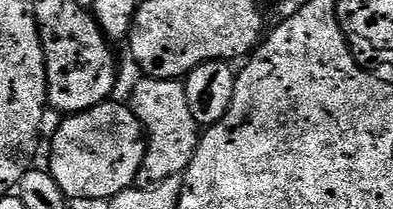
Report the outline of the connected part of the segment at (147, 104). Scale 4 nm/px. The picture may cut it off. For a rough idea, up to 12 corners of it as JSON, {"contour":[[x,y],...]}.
{"contour":[[143,77],[129,106],[145,130],[140,186],[189,167],[201,129],[184,82]]}

